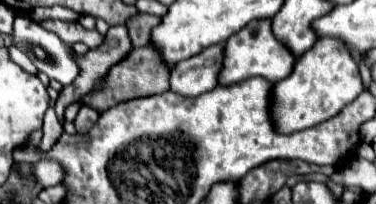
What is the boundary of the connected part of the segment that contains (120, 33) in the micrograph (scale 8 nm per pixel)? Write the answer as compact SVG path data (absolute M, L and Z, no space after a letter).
M118 25L118 27L108 29L102 45L88 49L84 55L74 53L74 61L78 63L80 73L78 73L78 79L74 79L74 83L62 87L62 91L58 93L54 109L56 109L60 123L62 123L66 105L78 101L82 95L92 91L94 85L98 83L98 79L104 77L106 71L114 63L118 63L118 59L122 59L130 49L132 49L132 43L130 43L128 31L124 25Z

